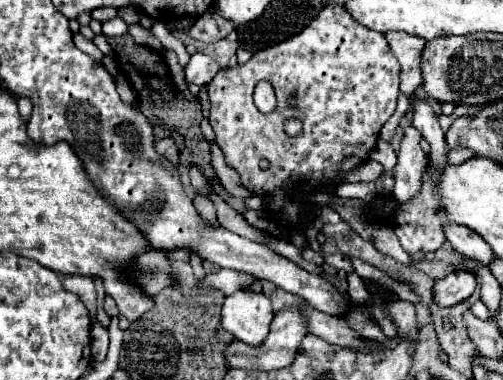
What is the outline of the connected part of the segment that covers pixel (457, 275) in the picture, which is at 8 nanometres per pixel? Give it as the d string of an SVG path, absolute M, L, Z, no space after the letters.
M455 269L447 277L443 277L435 283L433 297L439 305L451 307L451 305L471 297L475 287L477 287L477 281L475 281L473 273L469 273L465 269Z

